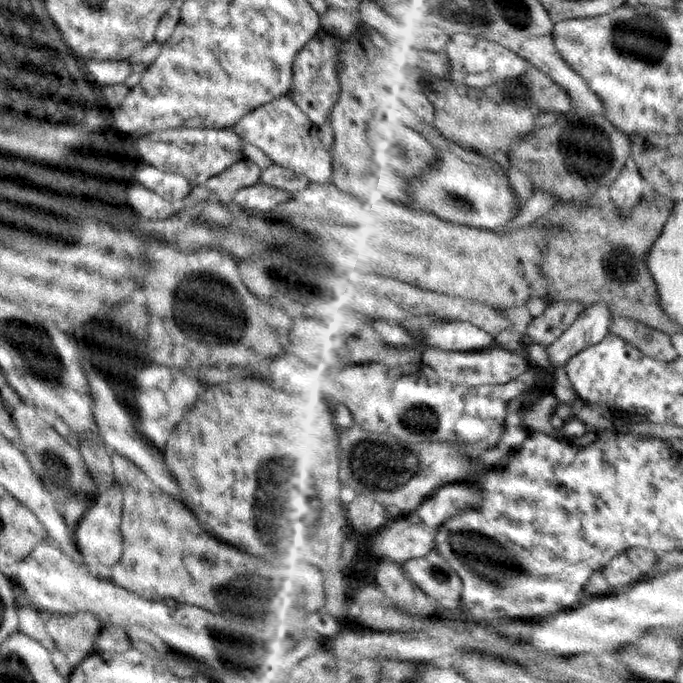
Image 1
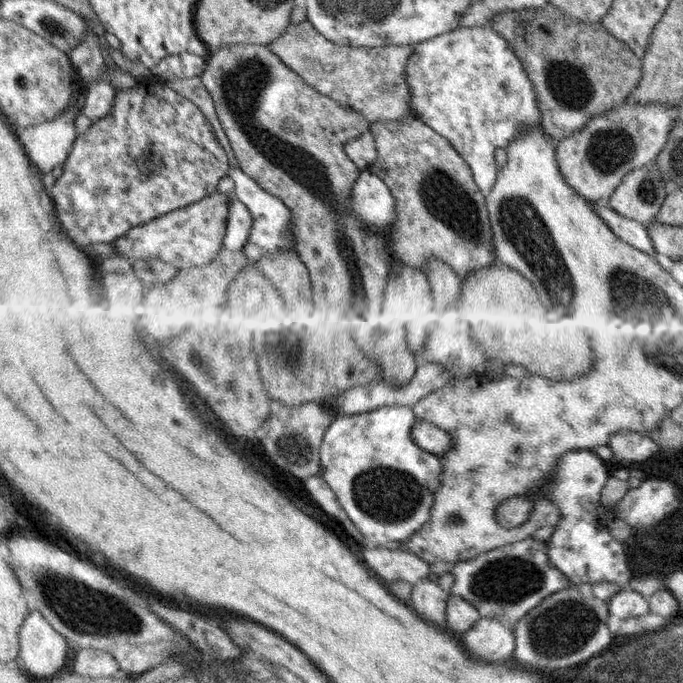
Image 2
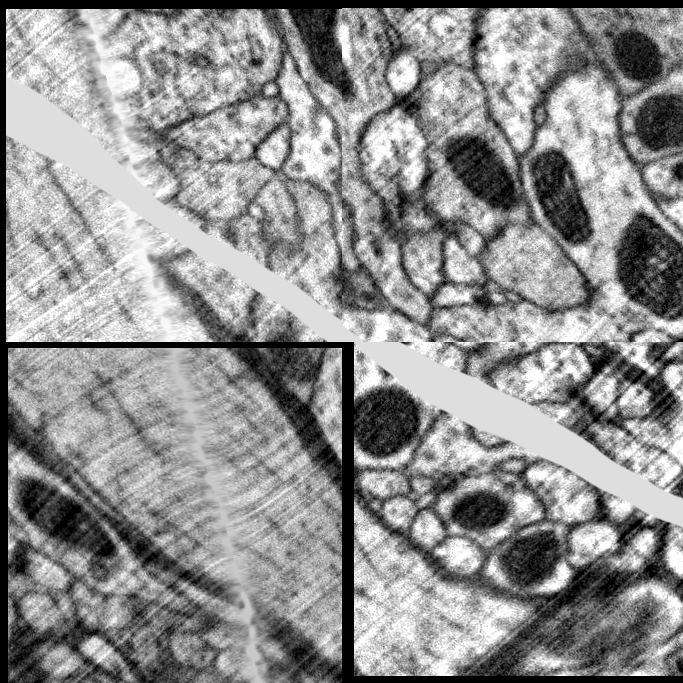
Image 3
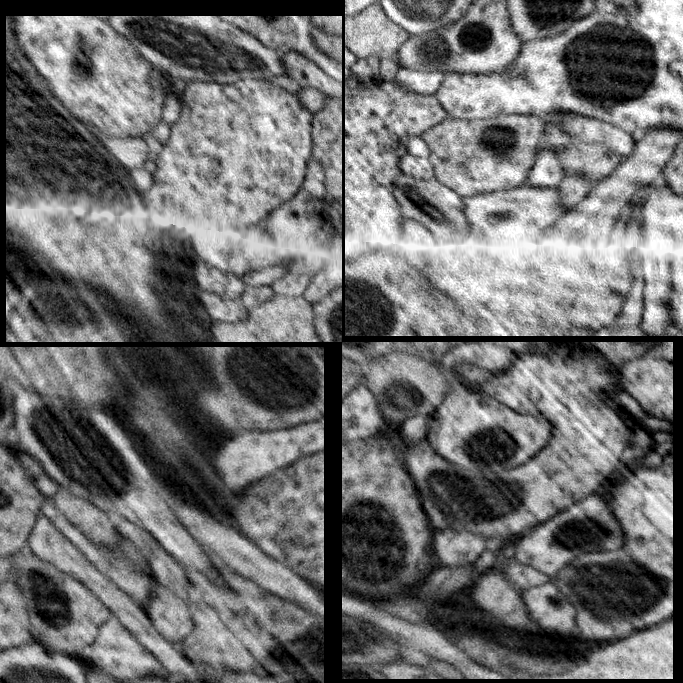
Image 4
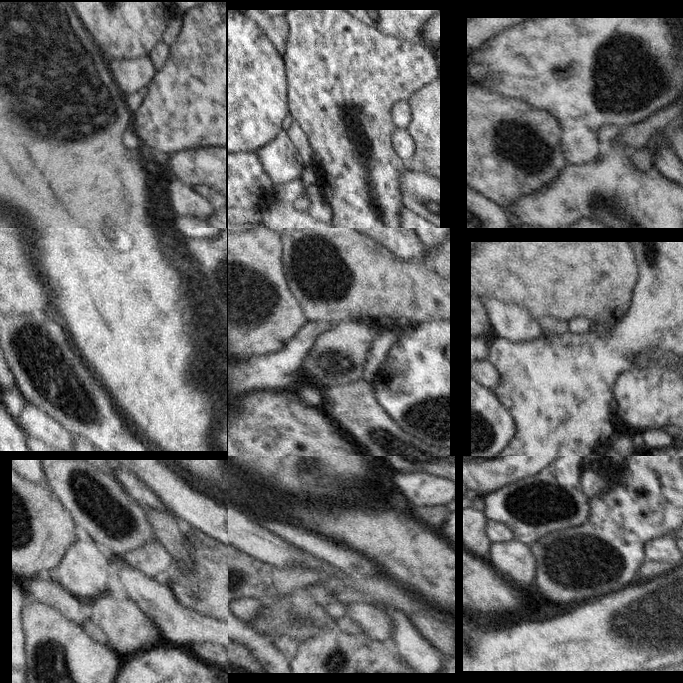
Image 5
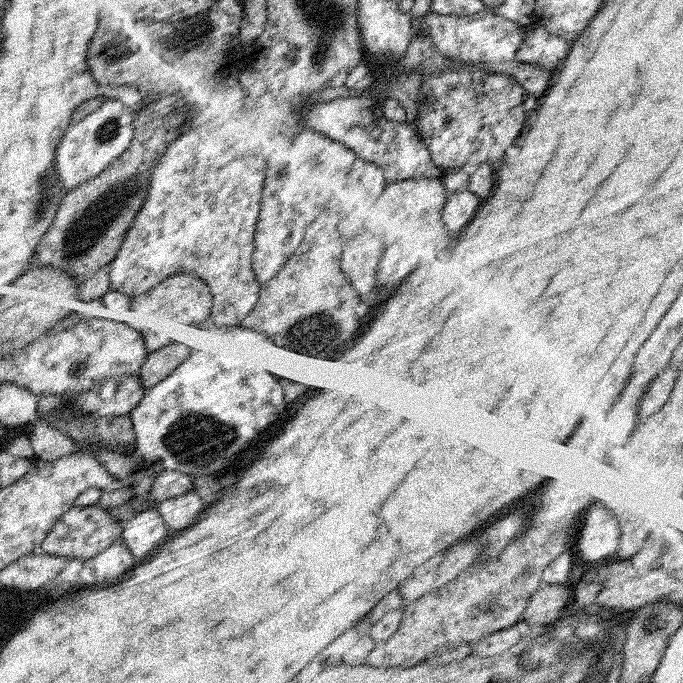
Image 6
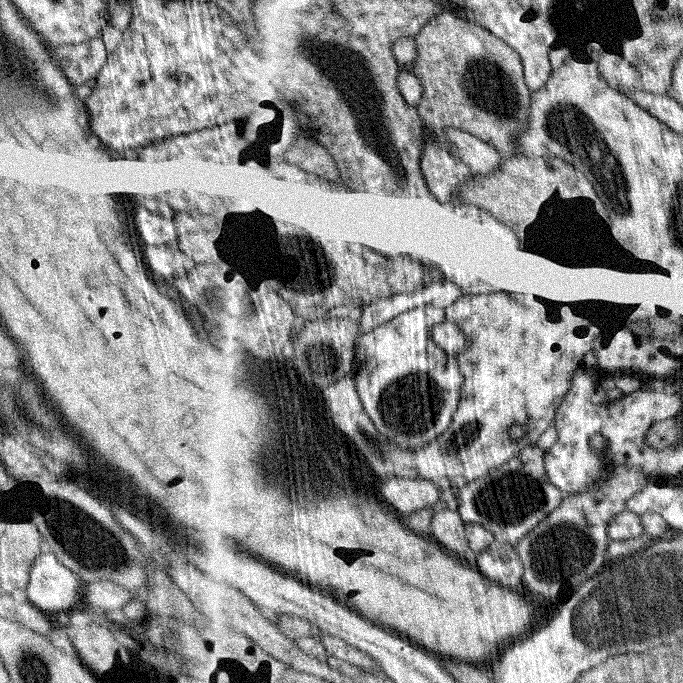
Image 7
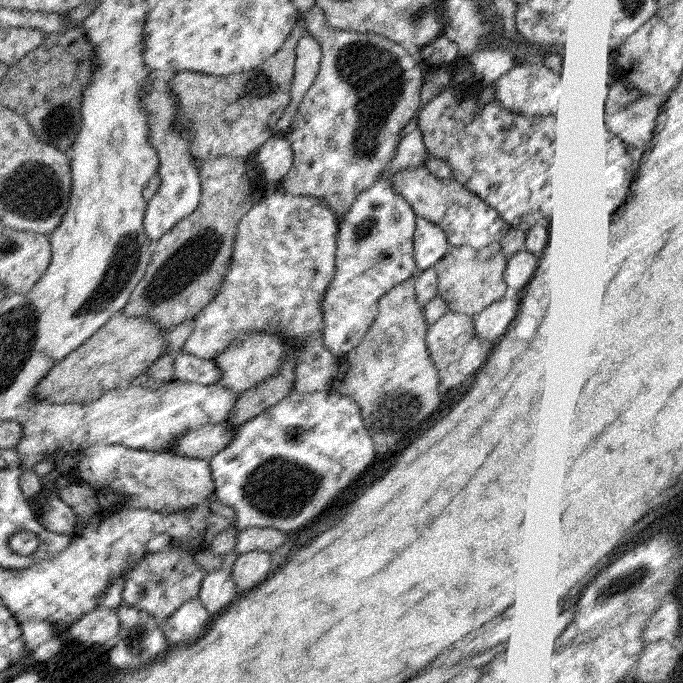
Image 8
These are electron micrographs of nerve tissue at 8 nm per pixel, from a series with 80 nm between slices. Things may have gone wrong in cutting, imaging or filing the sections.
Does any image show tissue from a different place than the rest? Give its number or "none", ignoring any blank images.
none

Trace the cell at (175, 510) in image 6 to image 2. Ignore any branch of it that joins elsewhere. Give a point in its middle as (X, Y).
(428, 600)

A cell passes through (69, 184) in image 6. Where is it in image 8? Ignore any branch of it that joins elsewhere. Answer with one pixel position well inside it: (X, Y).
(179, 193)

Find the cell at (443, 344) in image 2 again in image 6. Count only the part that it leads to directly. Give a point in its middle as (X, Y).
(197, 219)

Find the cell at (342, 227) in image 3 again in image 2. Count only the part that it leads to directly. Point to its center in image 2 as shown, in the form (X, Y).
(272, 233)

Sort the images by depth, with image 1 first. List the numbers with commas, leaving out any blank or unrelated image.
1, 4, 5, 7, 2, 3, 8, 6

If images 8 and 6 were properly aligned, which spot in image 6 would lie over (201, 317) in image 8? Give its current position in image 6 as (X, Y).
(129, 257)

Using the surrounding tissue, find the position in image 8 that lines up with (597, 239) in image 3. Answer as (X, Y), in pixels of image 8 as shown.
(65, 321)

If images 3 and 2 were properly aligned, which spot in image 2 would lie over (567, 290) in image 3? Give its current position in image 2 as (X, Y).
(587, 360)

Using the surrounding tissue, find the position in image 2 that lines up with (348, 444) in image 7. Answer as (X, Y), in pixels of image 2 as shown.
(324, 521)

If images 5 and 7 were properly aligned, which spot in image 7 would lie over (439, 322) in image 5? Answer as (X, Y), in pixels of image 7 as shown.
(419, 300)

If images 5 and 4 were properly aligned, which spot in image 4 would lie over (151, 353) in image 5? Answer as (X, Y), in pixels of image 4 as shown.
(194, 439)

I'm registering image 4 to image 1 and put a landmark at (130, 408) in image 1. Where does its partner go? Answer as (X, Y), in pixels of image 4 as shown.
(182, 478)

